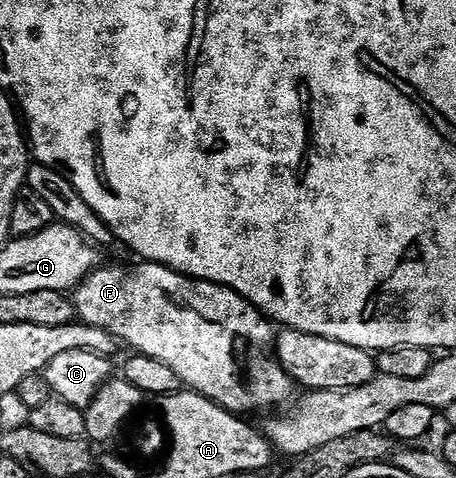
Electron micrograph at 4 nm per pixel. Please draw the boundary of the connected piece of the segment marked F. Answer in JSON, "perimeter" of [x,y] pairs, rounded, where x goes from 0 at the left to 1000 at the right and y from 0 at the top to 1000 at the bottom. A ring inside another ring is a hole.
{"perimeter":[[[298,550],[239,552],[232,561],[215,556],[202,563],[156,619],[167,667],[180,678],[235,688],[268,722],[285,720],[294,738],[366,757],[366,766],[393,782],[408,814],[469,837],[500,862],[546,866],[537,862],[599,854],[605,845],[632,847],[645,835],[643,793],[607,755],[603,686],[579,653],[491,594],[425,586],[362,552]]]}

